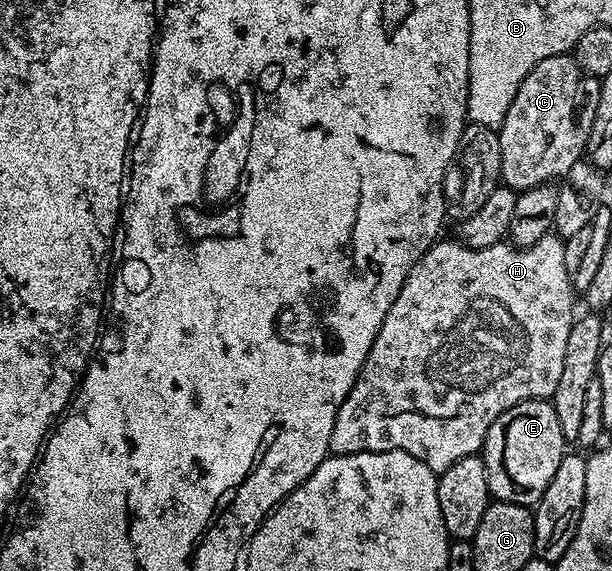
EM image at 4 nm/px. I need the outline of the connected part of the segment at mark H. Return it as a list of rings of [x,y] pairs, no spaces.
[[[552,233],[541,237],[537,245],[528,247],[516,247],[507,241],[500,241],[488,247],[466,247],[461,241],[454,242],[436,241],[412,262],[409,277],[405,285],[401,285],[401,293],[397,293],[397,301],[393,301],[389,313],[385,313],[385,321],[369,349],[365,365],[360,369],[349,397],[345,397],[337,413],[337,421],[333,425],[331,434],[330,454],[352,455],[362,451],[404,451],[417,457],[417,461],[425,461],[425,465],[429,465],[431,471],[441,473],[449,469],[449,465],[465,457],[479,455],[482,452],[485,437],[489,433],[489,425],[493,425],[493,421],[497,421],[497,417],[505,413],[505,409],[513,409],[513,405],[526,399],[550,400],[557,389],[557,381],[561,377],[561,368],[565,361],[565,345],[569,338],[569,329],[577,318],[575,311],[577,292],[573,286],[573,272],[565,269],[563,240]]]

